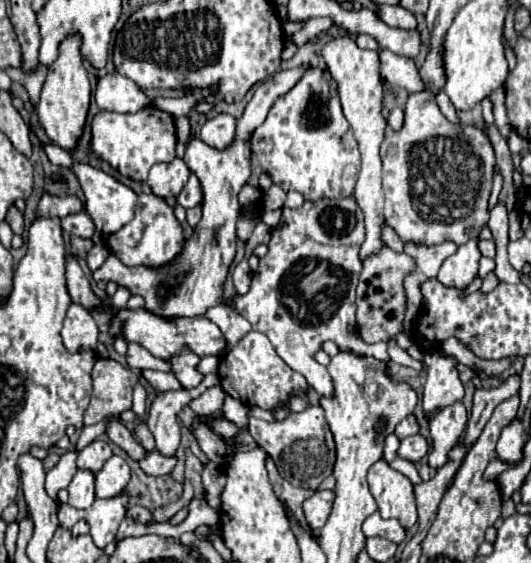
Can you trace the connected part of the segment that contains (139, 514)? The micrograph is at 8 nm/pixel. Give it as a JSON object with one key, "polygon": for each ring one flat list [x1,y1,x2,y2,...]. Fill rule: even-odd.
{"polygon":[[140,505,128,509,126,517,132,518,134,521,140,523,154,523,152,512,148,508]]}

